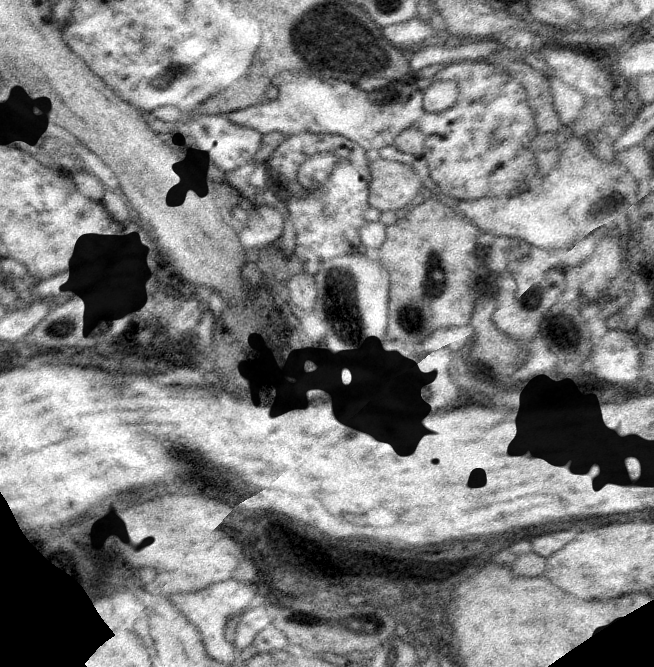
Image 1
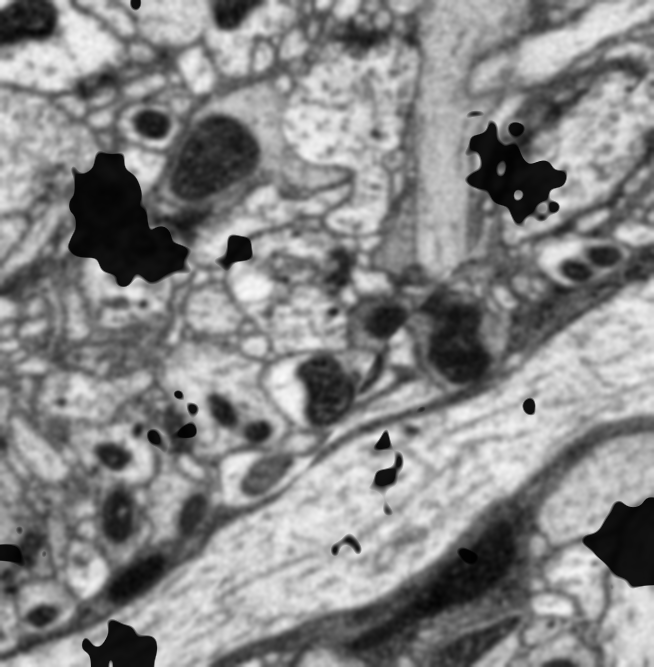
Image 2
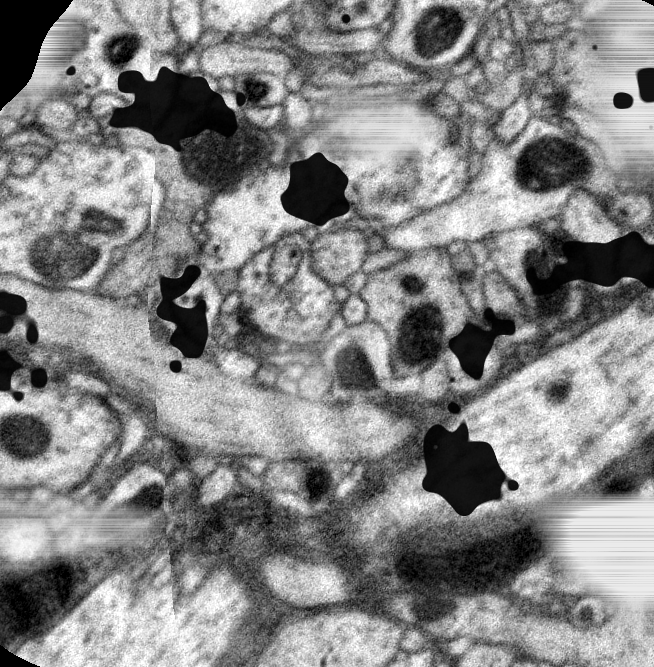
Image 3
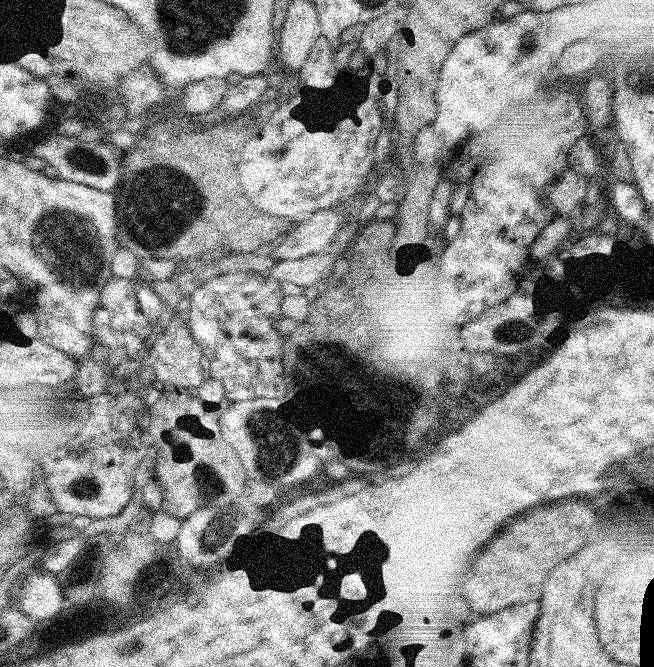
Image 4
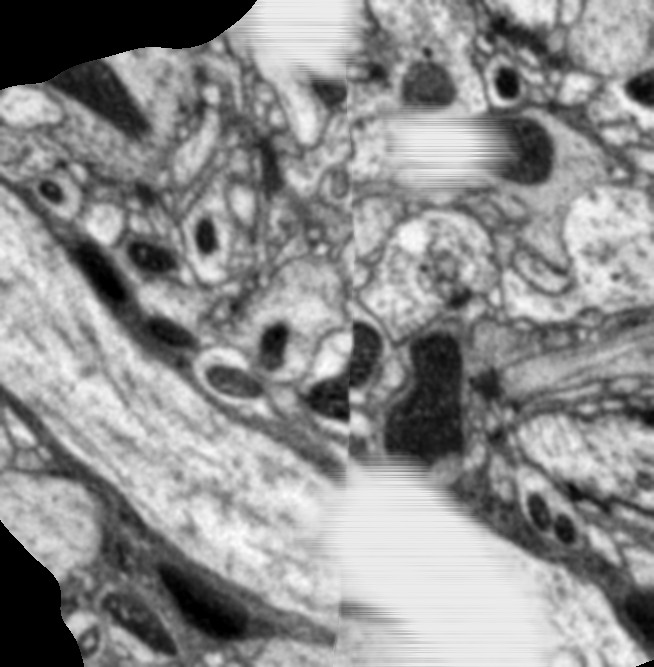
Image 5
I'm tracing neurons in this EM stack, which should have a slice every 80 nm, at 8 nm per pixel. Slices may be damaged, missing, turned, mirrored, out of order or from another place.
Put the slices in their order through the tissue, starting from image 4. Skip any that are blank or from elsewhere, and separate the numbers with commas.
4, 5, 2, 1, 3

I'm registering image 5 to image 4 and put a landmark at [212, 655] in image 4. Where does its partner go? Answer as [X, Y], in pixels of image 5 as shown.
[117, 419]

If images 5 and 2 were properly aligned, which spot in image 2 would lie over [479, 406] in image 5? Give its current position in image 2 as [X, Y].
[464, 274]

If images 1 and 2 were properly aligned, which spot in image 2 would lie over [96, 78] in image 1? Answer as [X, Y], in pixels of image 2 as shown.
[422, 100]

